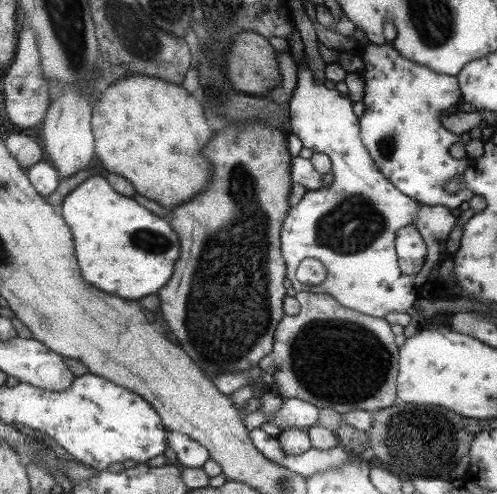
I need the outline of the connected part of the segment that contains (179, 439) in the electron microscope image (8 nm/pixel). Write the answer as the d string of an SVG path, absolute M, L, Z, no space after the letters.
M169 431L169 445L176 452L177 461L186 468L201 469L210 461L210 452L207 448L180 431Z

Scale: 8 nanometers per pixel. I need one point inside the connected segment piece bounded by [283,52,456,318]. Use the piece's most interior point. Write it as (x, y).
(350, 226)

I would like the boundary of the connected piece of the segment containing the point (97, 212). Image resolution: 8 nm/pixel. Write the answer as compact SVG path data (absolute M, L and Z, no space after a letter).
M92 176L69 192L59 212L74 232L84 278L100 286L100 290L108 290L108 294L120 298L140 300L168 284L174 262L180 256L180 239L175 229L132 197L120 196L102 176Z

